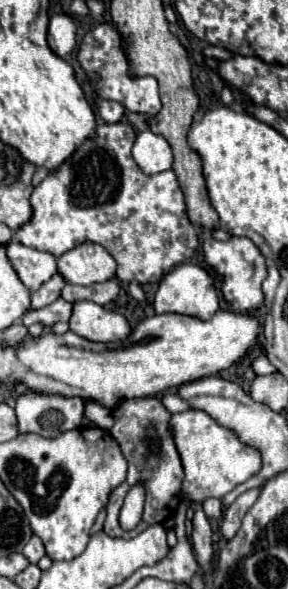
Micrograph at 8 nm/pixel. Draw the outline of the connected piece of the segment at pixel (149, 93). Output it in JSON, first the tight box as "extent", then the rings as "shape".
{"extent":[78,23,160,115],"shape":[[[100,23],[94,29],[90,29],[82,41],[82,47],[78,51],[78,61],[84,71],[98,71],[98,77],[94,75],[94,91],[96,95],[102,95],[102,99],[114,99],[122,103],[128,111],[144,113],[144,115],[156,115],[160,111],[160,95],[158,95],[158,83],[154,77],[132,77],[128,75],[128,59],[122,51],[122,39],[118,31],[110,23]]]}

